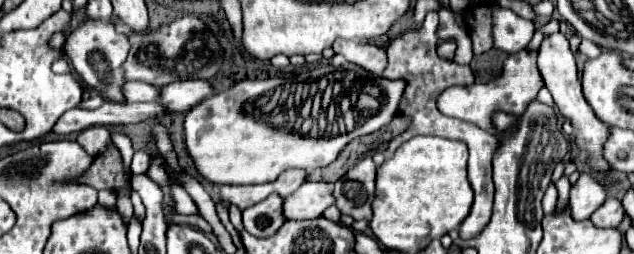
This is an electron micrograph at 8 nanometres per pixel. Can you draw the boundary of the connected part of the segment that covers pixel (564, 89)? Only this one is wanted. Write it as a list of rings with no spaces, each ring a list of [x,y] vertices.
[[[554,33],[550,37],[546,37],[538,49],[538,69],[542,73],[542,79],[556,103],[556,109],[562,117],[566,117],[572,127],[576,129],[576,147],[580,151],[586,151],[588,153],[588,165],[592,169],[592,173],[600,173],[600,175],[610,175],[612,167],[610,163],[604,159],[604,143],[608,141],[610,137],[610,125],[606,125],[604,121],[600,121],[596,117],[596,113],[592,111],[592,107],[586,103],[584,95],[582,95],[582,87],[580,87],[580,81],[578,81],[578,75],[576,75],[576,61],[574,61],[574,53],[570,51],[570,45],[568,45],[568,39],[562,35],[562,33]]]

